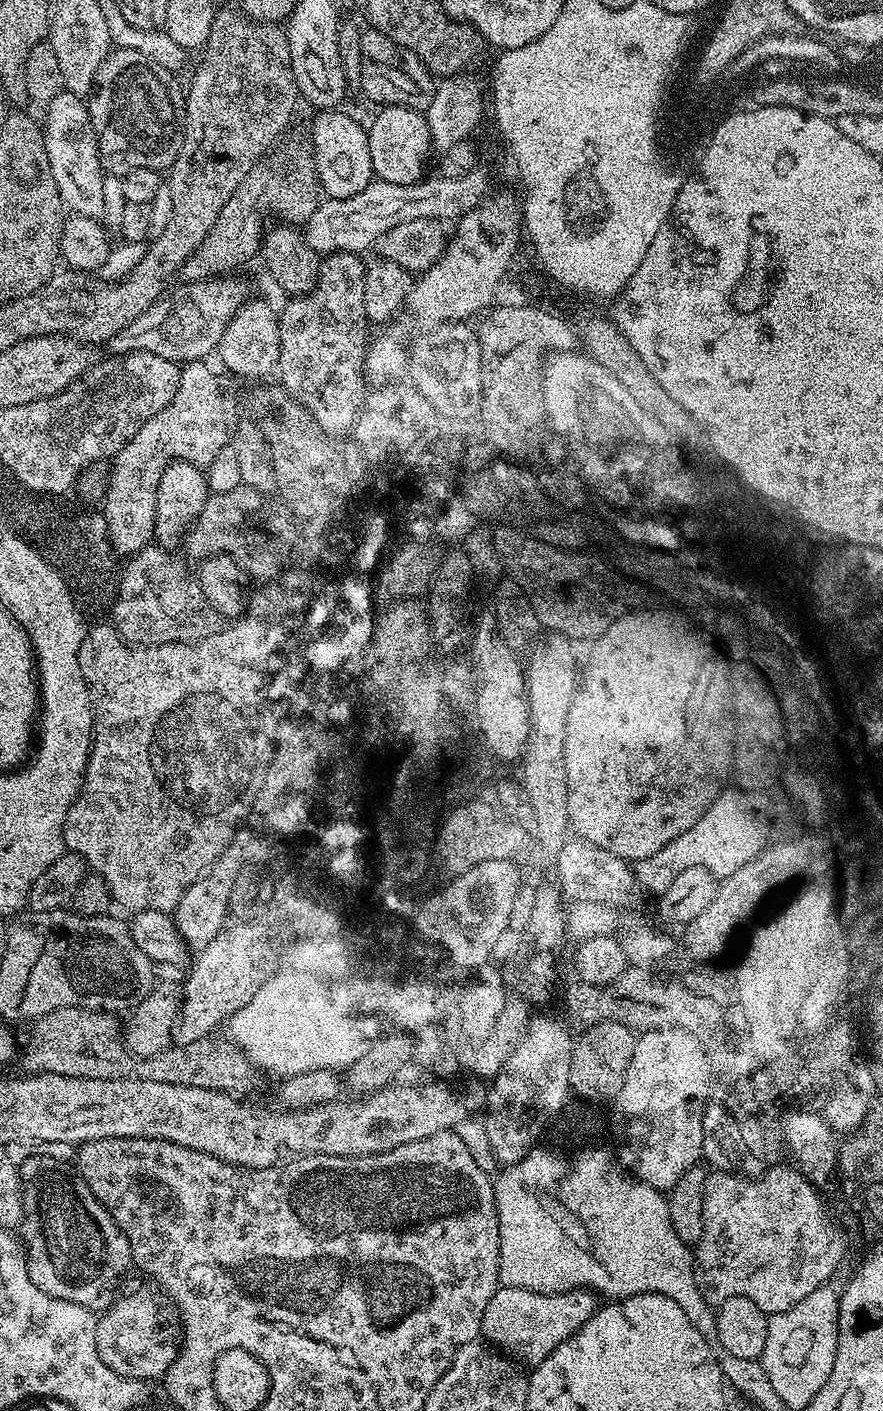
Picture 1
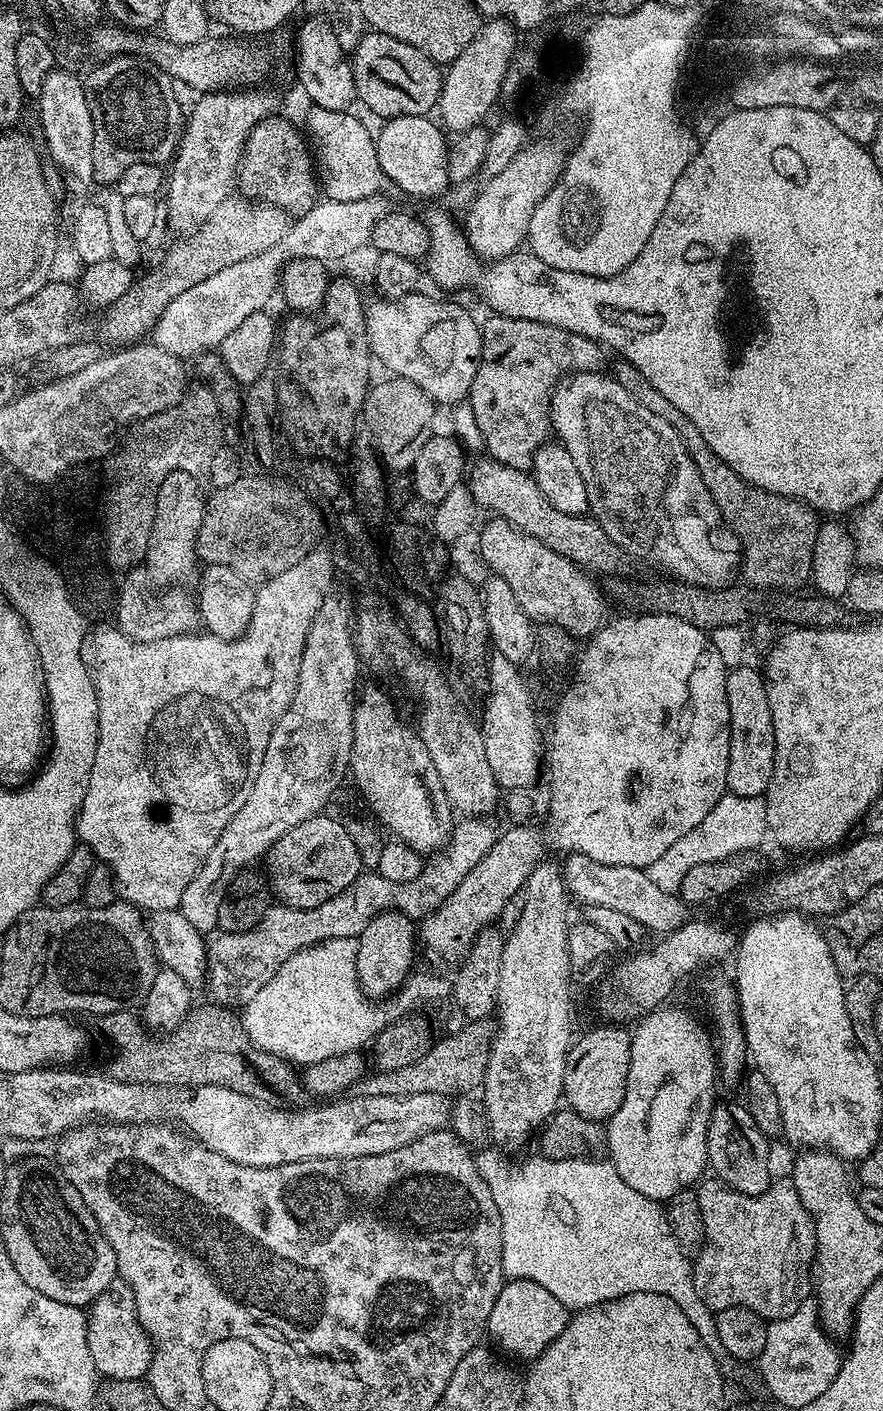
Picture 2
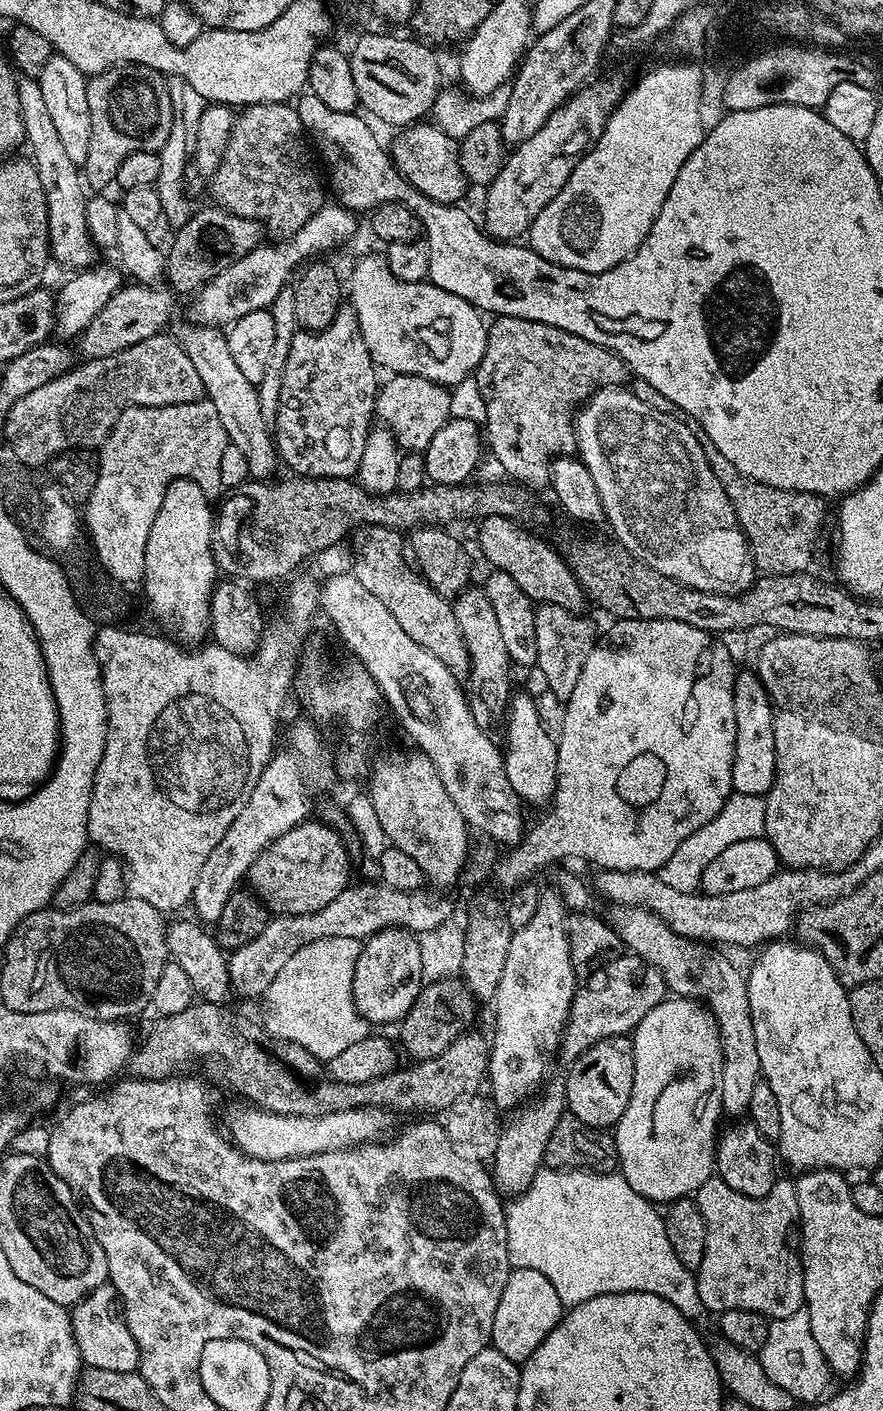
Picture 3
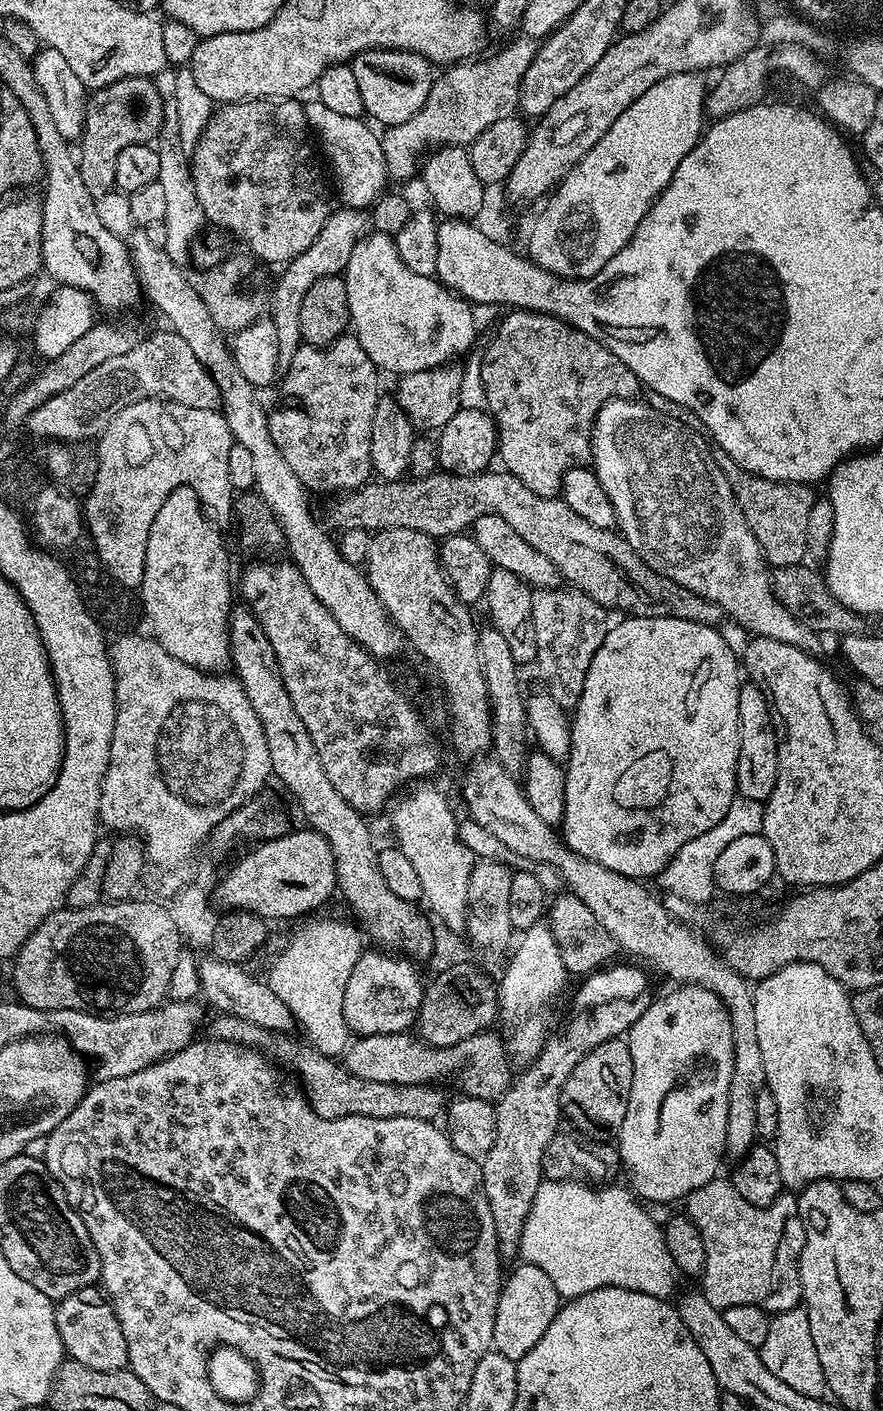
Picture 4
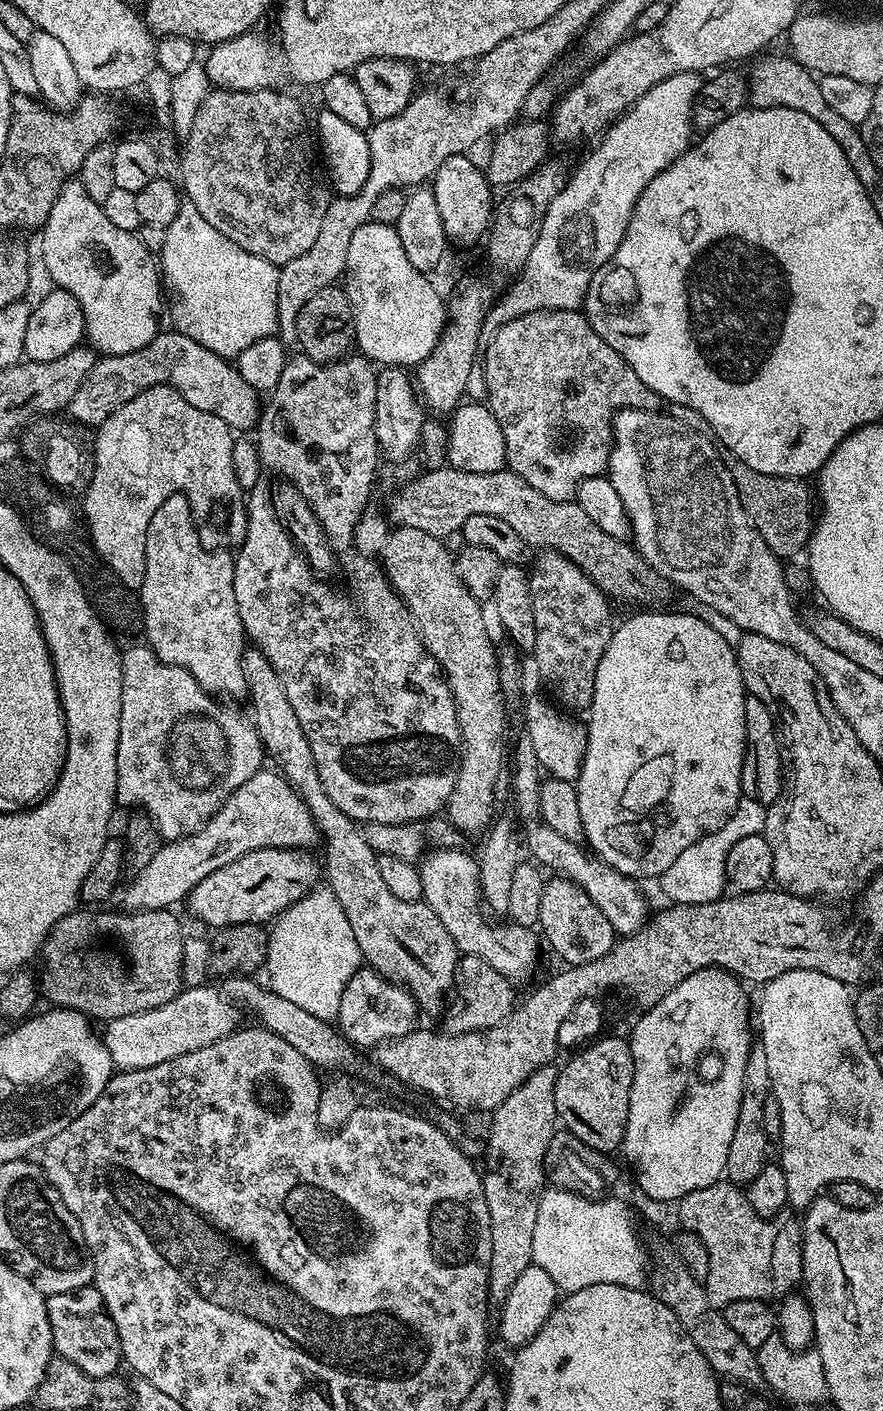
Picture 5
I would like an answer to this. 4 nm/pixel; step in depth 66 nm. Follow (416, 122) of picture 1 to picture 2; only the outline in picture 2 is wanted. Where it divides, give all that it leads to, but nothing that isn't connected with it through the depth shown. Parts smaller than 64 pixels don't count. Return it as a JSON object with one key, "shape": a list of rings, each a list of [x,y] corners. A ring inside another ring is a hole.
{"shape":[[[393,116],[385,119],[375,133],[378,166],[386,174],[389,185],[401,188],[408,196],[436,196],[448,191],[448,146],[446,132],[428,116]]]}

